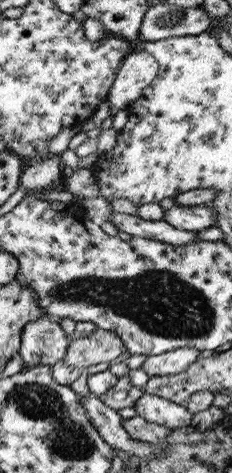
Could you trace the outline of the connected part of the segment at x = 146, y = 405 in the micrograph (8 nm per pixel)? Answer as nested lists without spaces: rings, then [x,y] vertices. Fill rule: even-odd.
[[[143,392],[132,404],[136,415],[147,422],[166,426],[169,430],[189,425],[192,414],[174,402]]]

